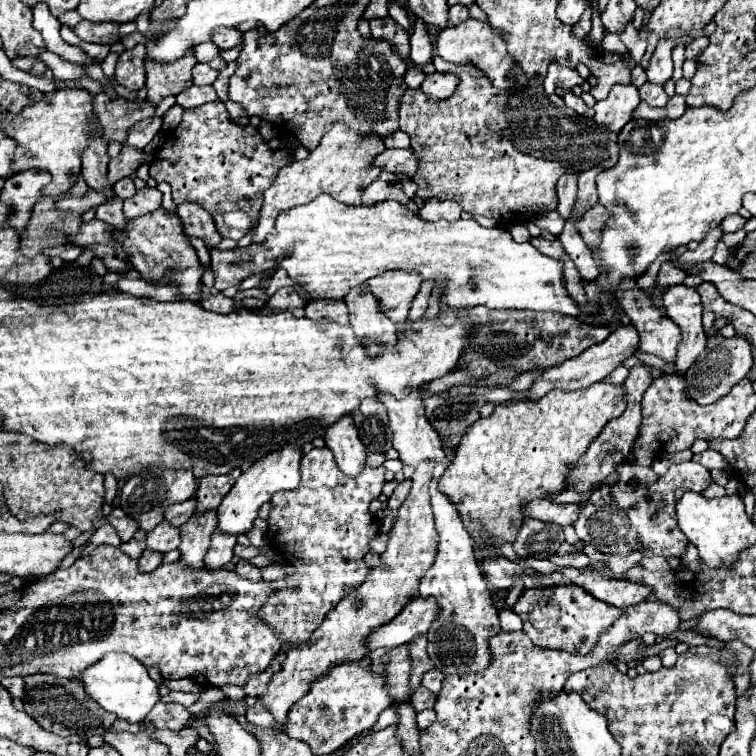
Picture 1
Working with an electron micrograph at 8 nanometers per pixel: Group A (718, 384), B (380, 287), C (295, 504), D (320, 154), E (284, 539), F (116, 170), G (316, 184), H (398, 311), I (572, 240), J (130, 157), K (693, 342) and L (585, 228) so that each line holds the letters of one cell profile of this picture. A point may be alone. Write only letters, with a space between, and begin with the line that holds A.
A
B H
C E
D G
F J
I
K
L

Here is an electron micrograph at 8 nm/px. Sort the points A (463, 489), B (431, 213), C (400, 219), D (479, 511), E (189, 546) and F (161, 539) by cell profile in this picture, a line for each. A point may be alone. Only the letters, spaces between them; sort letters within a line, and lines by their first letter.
A D
B
C
E
F

